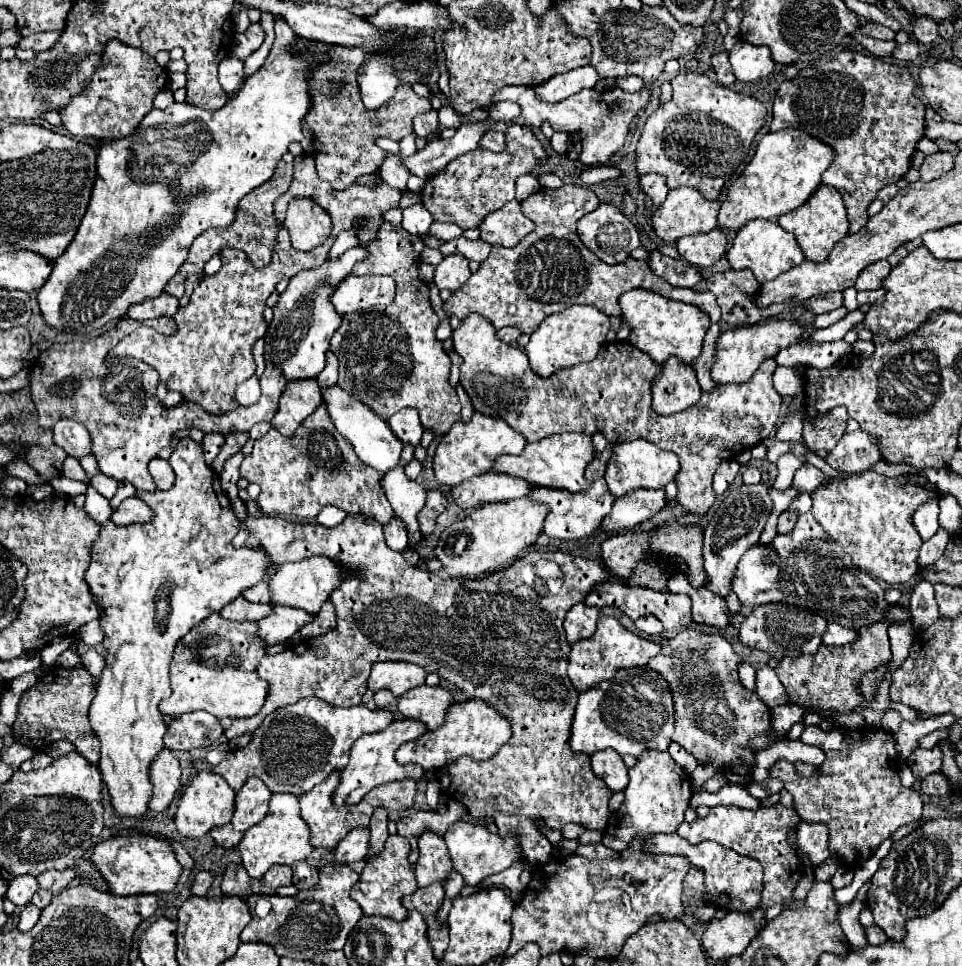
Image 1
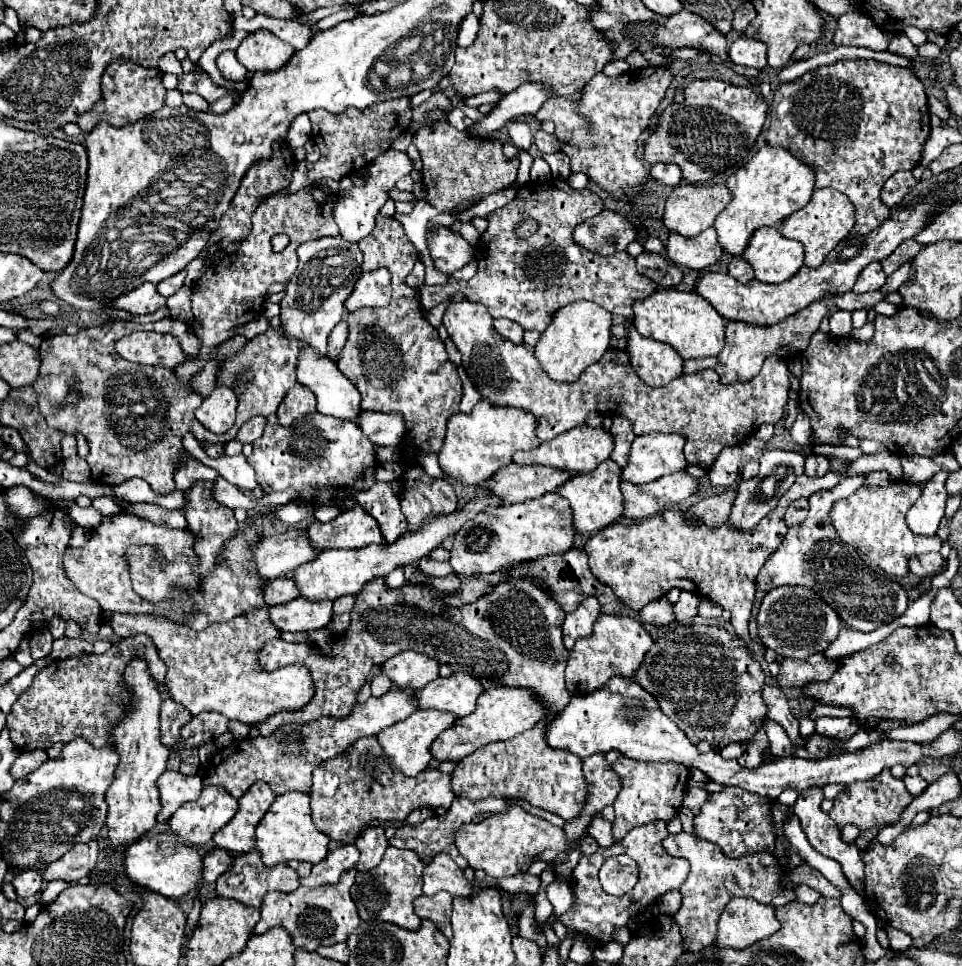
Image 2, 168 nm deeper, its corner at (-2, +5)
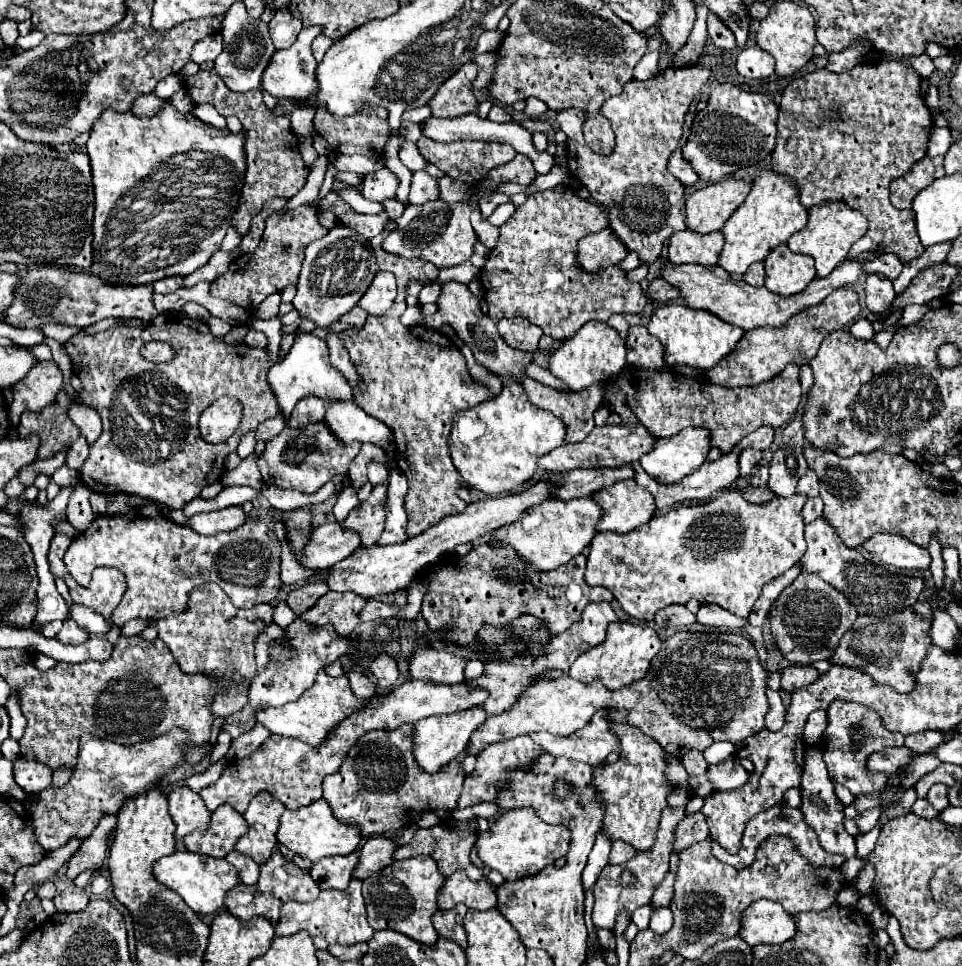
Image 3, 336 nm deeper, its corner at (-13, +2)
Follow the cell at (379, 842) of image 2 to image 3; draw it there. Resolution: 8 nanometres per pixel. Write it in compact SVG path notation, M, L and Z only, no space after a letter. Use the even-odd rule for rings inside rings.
M371 836L361 848L359 866L355 868L355 878L365 880L373 872L383 870L387 864L393 862L393 854L397 850L397 844L393 838L387 836Z

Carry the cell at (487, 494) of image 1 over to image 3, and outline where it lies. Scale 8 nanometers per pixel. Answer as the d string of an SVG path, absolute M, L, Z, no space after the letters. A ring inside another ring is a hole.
M597 468L597 470L571 470L567 472L567 484L555 486L551 496L559 500L571 500L571 498L583 498L595 494L599 488L607 488L609 484L615 484L615 480L633 478L633 468Z

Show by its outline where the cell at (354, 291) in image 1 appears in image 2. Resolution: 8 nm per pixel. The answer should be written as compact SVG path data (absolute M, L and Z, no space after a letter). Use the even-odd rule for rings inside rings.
M378 269L362 273L356 281L352 295L346 301L346 309L352 313L362 307L384 307L390 303L390 273L388 269Z

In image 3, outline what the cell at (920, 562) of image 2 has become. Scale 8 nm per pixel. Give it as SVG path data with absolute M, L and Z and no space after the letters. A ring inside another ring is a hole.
M875 534L863 544L863 548L877 556L883 564L899 570L929 570L931 566L929 550L899 534Z

